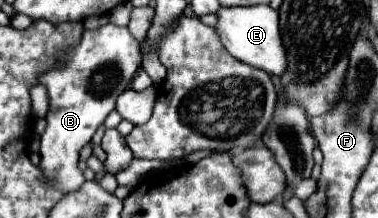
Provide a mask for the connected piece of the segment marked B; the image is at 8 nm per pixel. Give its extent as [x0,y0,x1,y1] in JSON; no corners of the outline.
[39,24,141,192]

